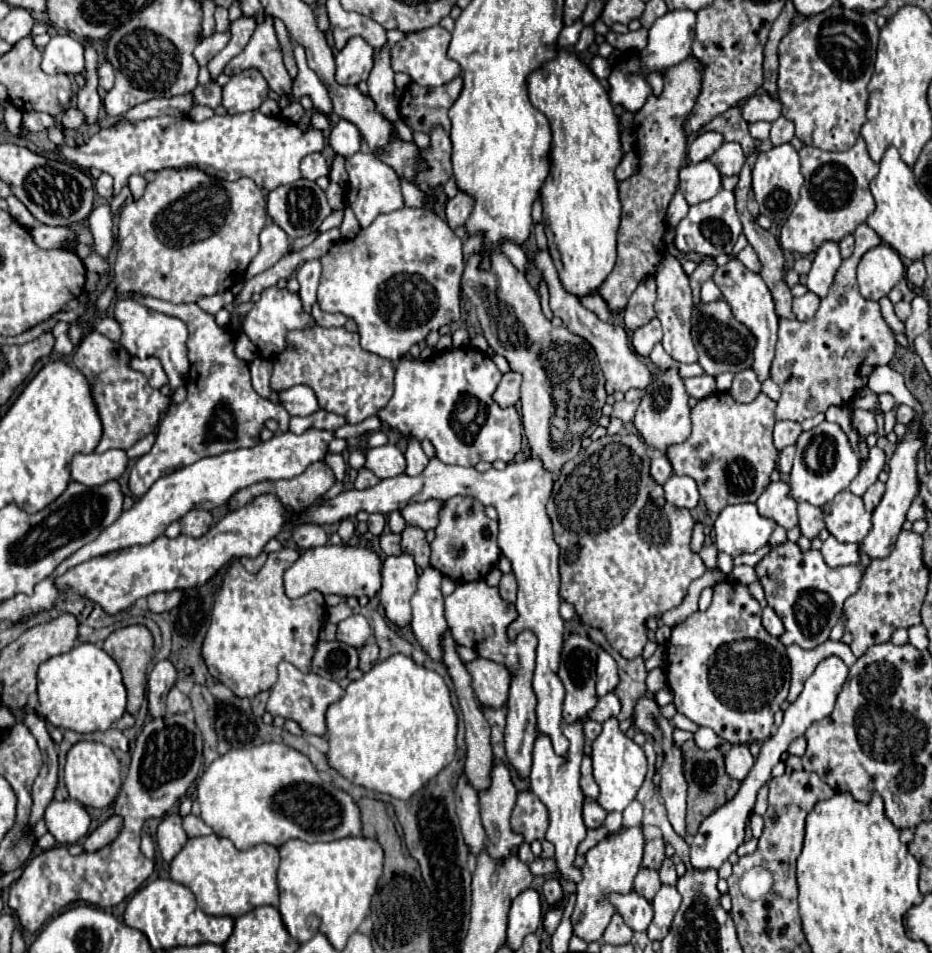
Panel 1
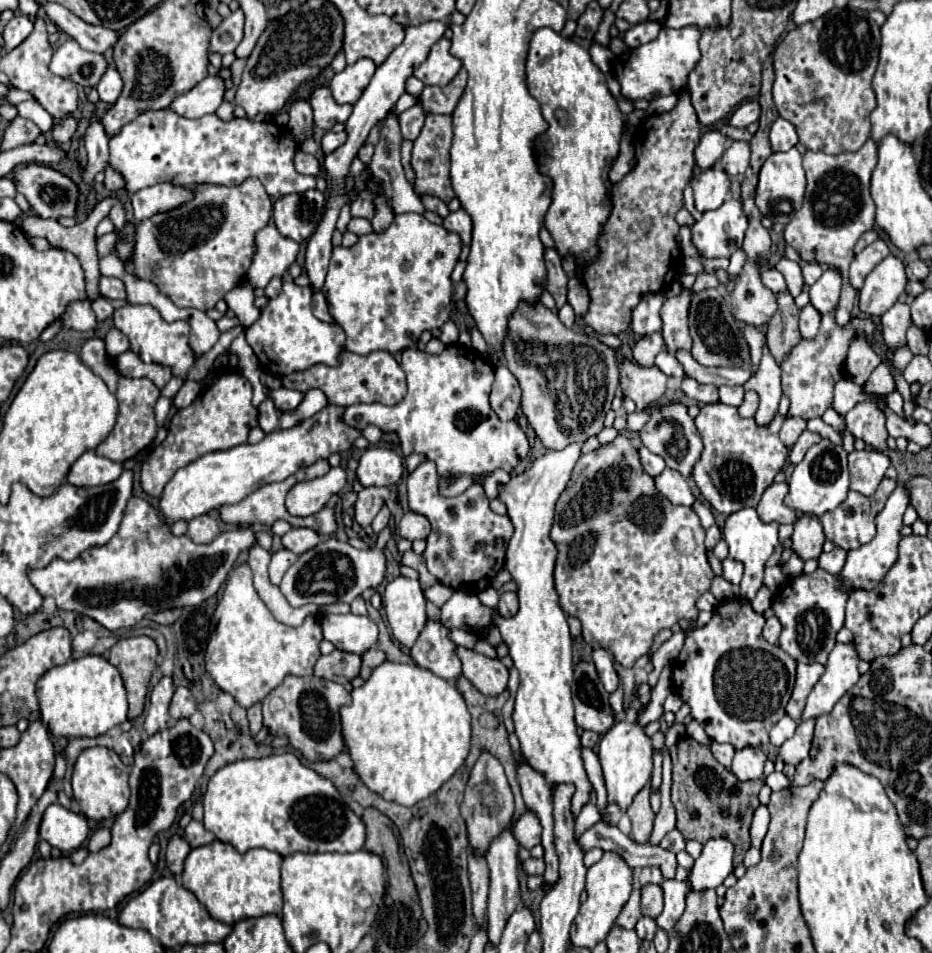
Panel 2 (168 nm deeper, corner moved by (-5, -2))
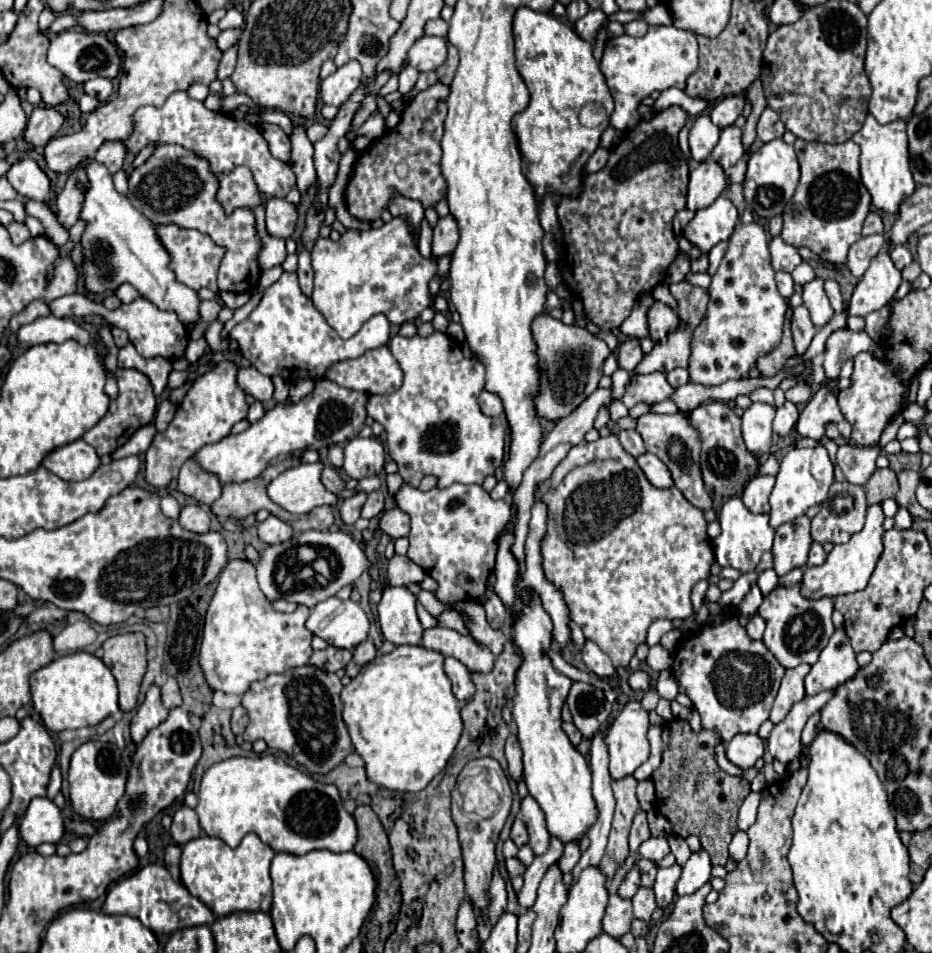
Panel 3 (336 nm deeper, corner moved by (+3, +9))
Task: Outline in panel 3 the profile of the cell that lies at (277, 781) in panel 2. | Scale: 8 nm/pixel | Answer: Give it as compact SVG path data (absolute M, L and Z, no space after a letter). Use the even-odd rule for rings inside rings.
M260 754L254 758L250 756L230 758L208 768L202 778L196 812L198 812L202 830L208 836L220 838L230 848L236 848L248 832L254 832L274 852L296 854L296 856L312 852L312 850L348 852L356 844L356 822L346 812L336 786L320 784L312 780L310 776L306 776L304 772L300 772L298 768L286 764L282 758L272 756L272 754Z

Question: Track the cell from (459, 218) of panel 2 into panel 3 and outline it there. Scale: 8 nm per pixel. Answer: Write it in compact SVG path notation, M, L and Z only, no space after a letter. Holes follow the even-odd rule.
M452 216L440 218L436 228L434 228L434 238L432 238L432 256L442 258L442 256L452 256L452 250L458 244L458 224Z

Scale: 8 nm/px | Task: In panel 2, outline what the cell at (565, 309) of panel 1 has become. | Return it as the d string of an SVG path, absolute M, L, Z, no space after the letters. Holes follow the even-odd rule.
M618 357L620 369L620 389L628 399L632 399L638 411L646 409L650 403L666 393L666 375L658 367L640 367L638 363Z

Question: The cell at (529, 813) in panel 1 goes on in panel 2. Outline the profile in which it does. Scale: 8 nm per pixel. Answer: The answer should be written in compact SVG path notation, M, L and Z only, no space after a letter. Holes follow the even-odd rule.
M530 809L522 813L518 821L512 825L512 833L518 839L518 843L526 849L540 845L540 821L536 821L536 813L532 813Z

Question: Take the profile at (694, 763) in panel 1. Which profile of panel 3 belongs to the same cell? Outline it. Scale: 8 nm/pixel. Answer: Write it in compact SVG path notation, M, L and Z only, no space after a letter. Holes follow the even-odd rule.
M688 720L668 722L670 742L662 764L652 774L656 788L656 810L672 824L674 836L698 836L702 848L708 850L712 864L728 862L728 844L738 830L738 808L750 794L750 784L744 778L726 774L714 758L714 746L722 740L714 730L694 732Z

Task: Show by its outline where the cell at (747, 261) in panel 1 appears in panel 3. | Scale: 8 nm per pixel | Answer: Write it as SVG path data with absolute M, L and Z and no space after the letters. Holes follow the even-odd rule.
M776 272L776 284L784 298L790 298L794 294L794 280L788 272Z

